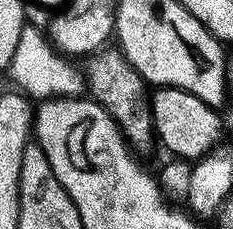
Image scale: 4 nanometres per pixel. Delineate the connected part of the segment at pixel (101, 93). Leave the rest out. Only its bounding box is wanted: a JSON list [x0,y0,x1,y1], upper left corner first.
[82,49,157,151]

